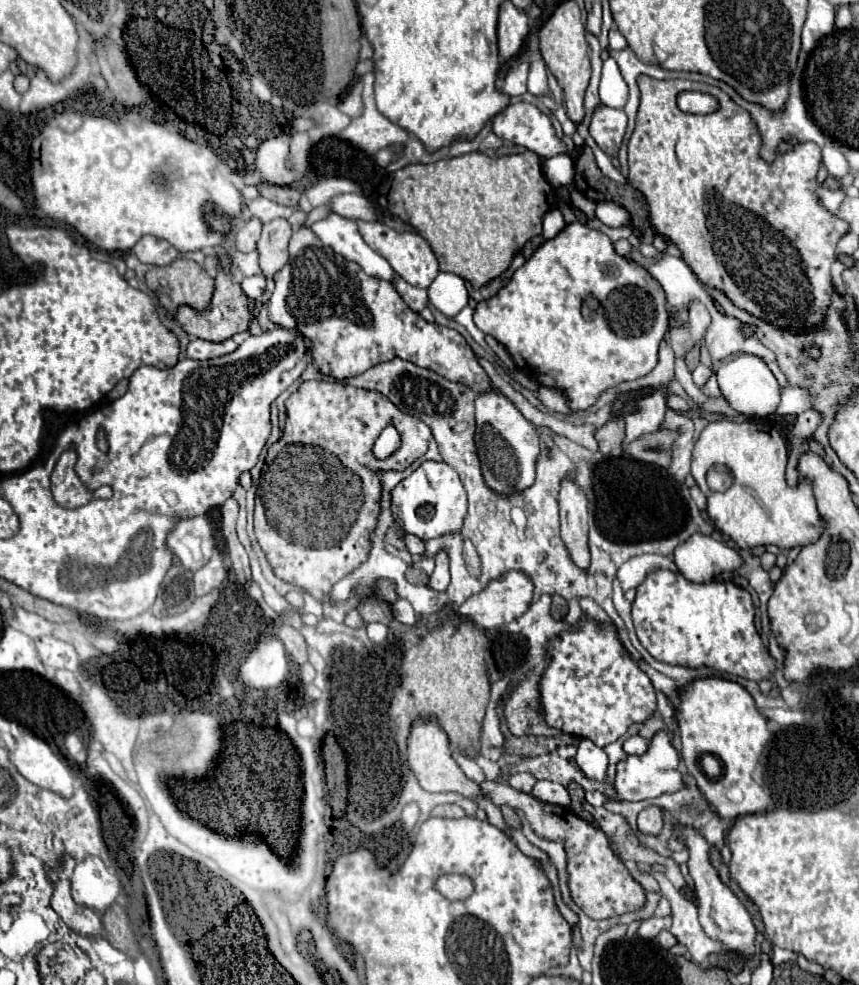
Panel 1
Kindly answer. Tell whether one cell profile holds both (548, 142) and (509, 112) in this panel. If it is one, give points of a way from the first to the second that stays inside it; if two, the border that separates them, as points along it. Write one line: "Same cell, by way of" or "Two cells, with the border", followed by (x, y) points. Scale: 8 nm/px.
Same cell, by way of (529, 107)

